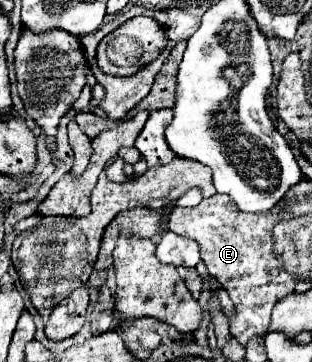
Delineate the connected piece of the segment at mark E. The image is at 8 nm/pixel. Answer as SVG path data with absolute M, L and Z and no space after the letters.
M224 194L202 198L194 208L174 208L168 220L168 230L200 244L200 254L210 276L214 276L232 298L236 314L230 318L230 334L236 336L242 346L250 338L268 332L272 306L276 300L292 294L296 284L296 276L288 276L288 272L276 264L276 256L272 256L272 220L276 220L276 208L266 214L246 214Z

